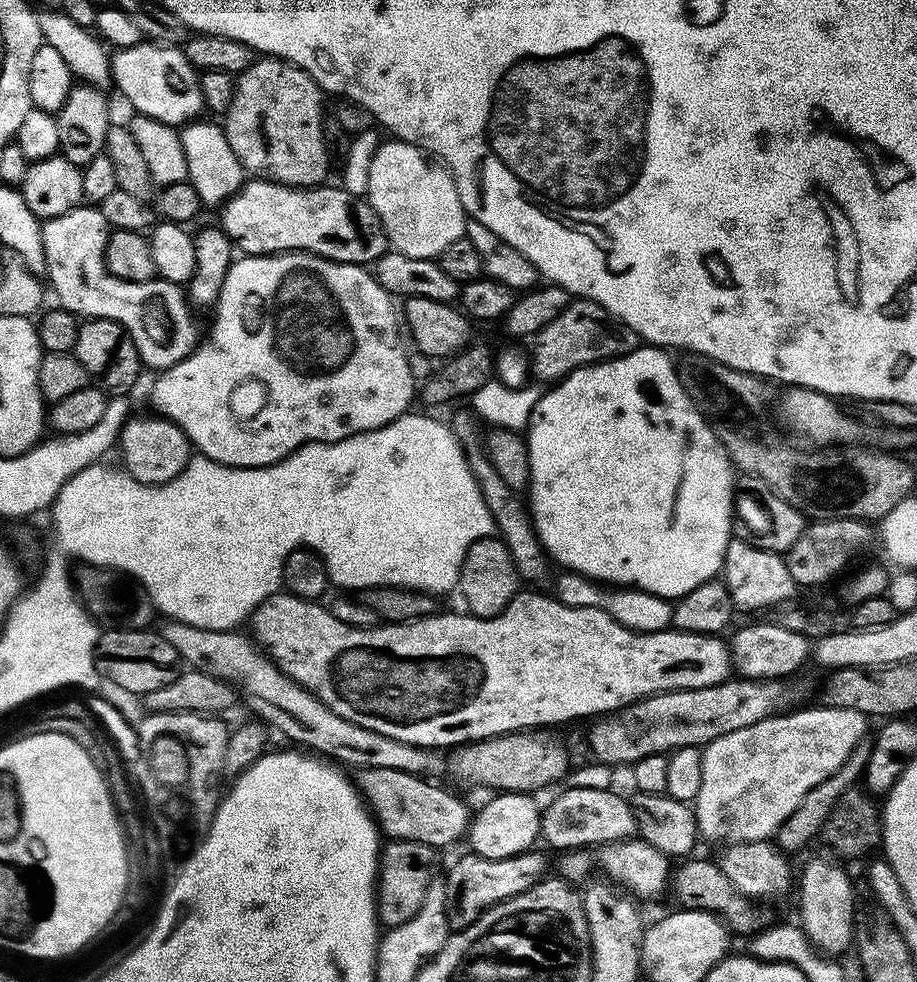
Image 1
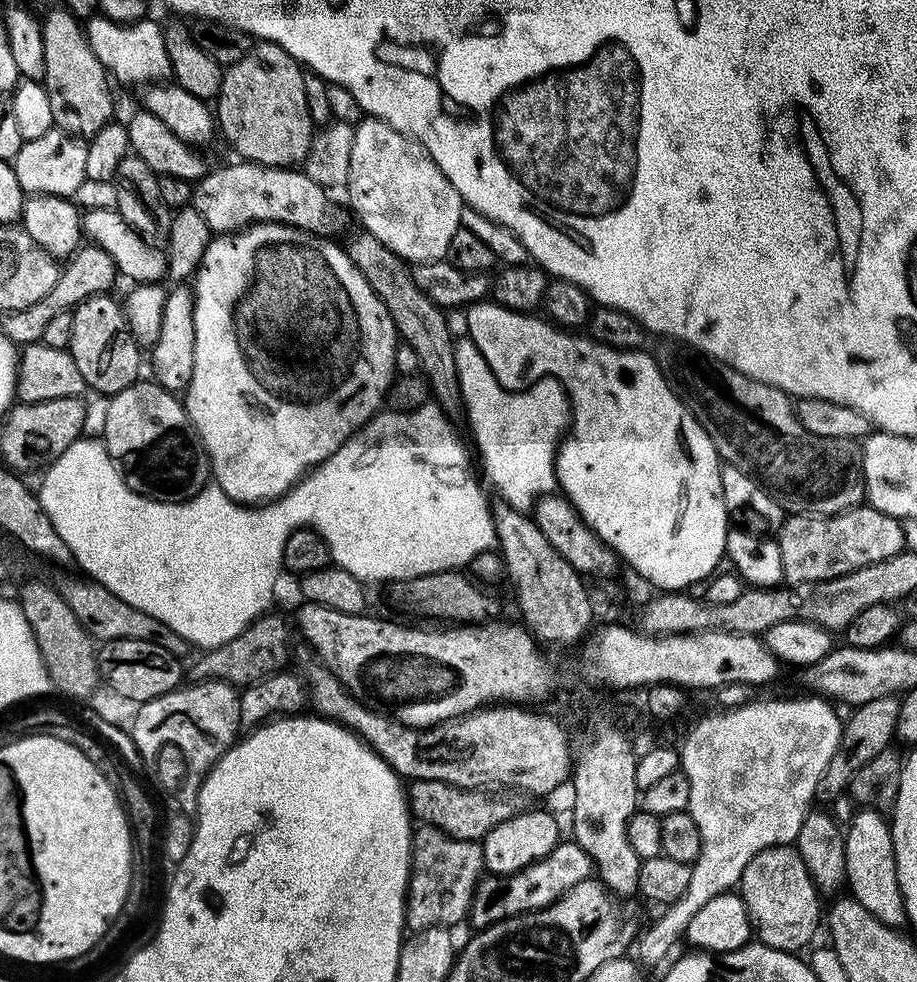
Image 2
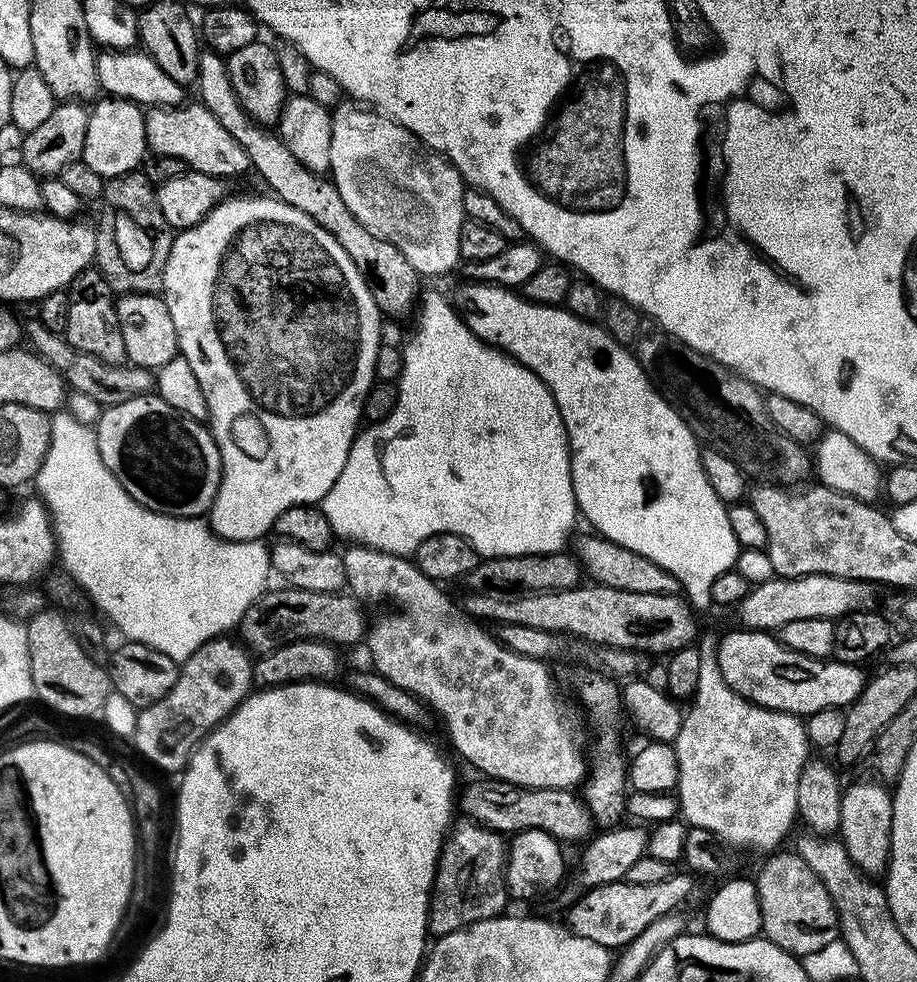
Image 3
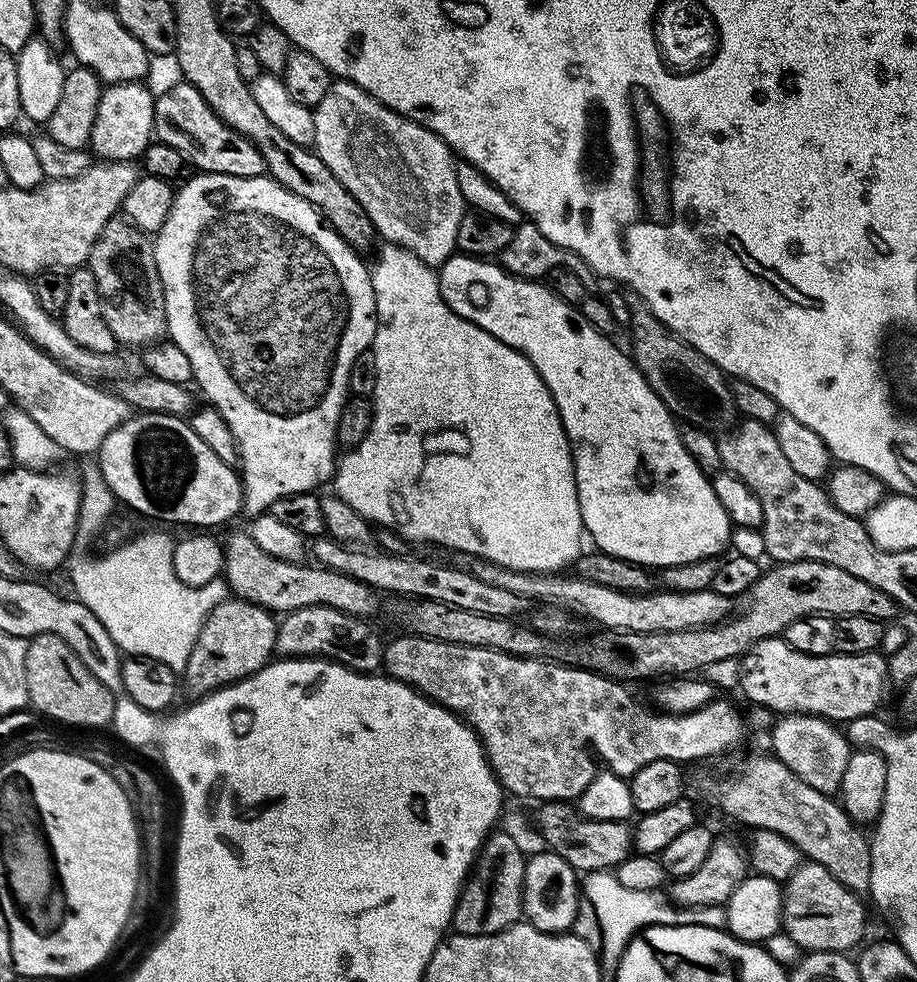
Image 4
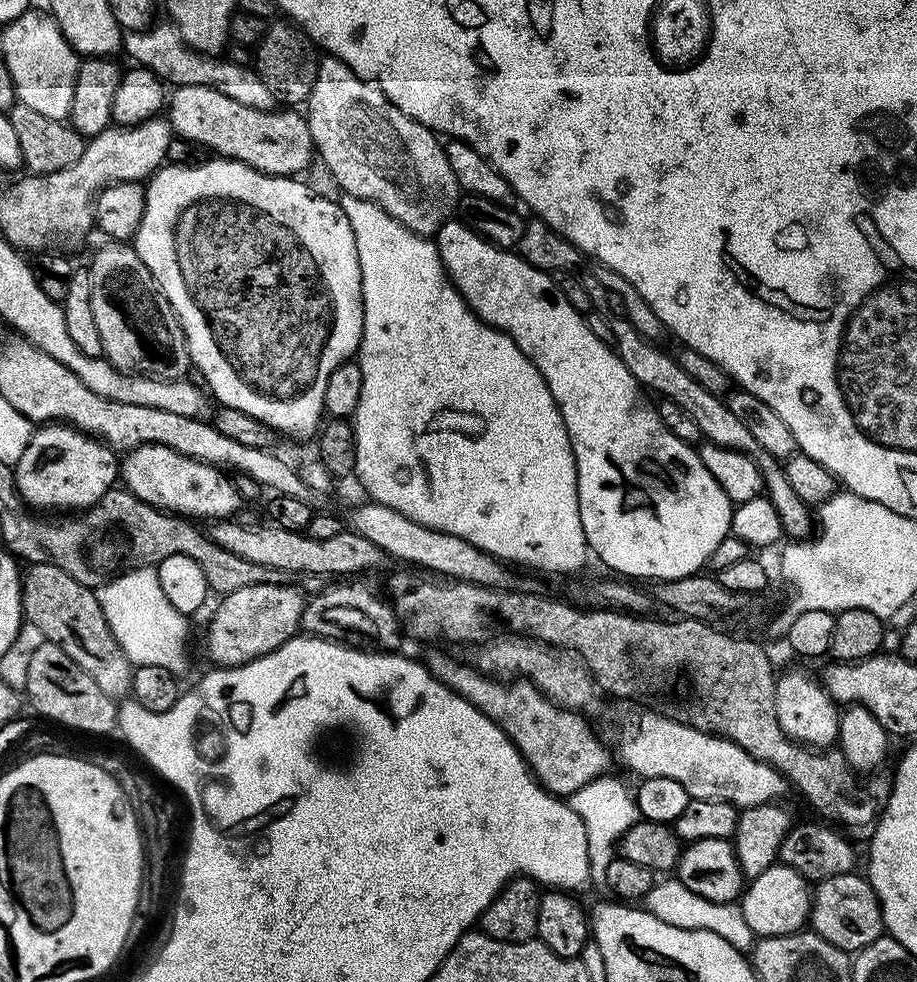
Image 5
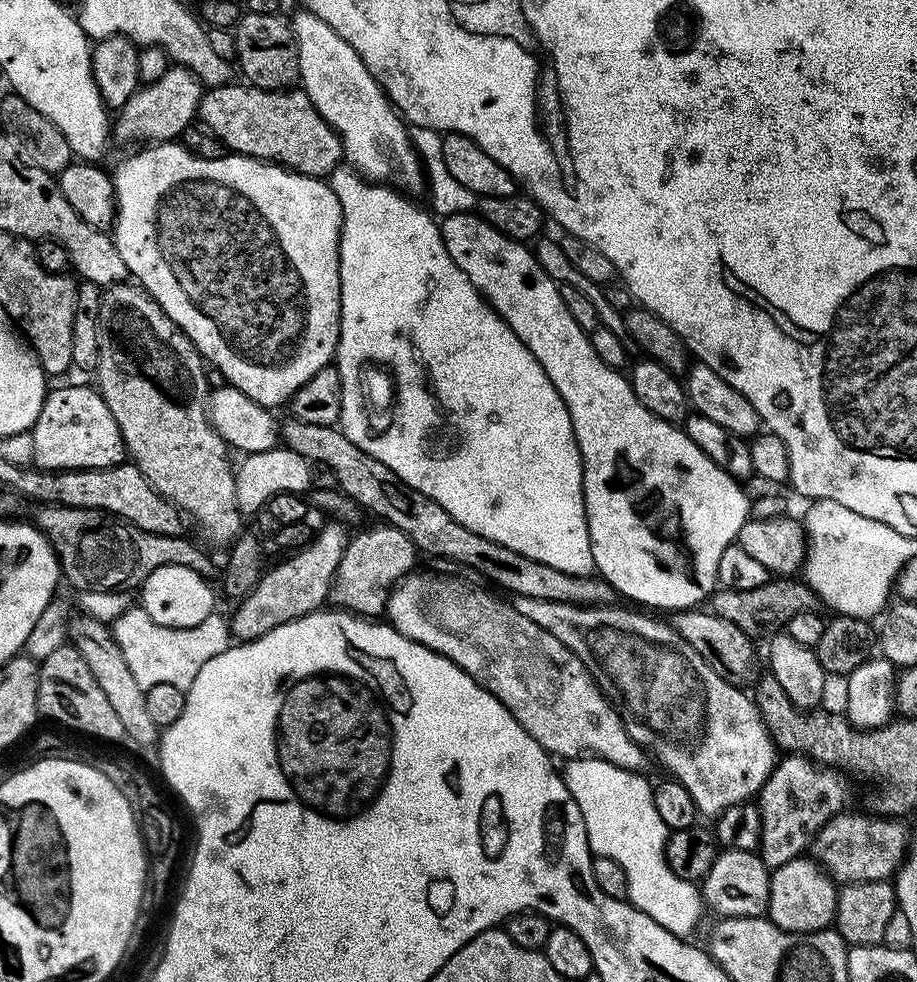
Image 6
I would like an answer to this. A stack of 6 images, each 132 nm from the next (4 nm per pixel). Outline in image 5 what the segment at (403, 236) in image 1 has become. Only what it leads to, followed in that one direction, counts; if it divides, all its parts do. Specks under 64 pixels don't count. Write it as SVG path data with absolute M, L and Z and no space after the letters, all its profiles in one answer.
M325 55L320 69L315 69L312 92L306 101L306 119L310 126L314 152L324 159L328 172L344 187L350 196L377 204L386 214L390 214L402 226L406 226L416 236L435 237L439 228L457 211L462 195L460 183L446 162L444 144L441 137L431 128L414 122L398 106L394 106L370 80L356 76L335 56Z

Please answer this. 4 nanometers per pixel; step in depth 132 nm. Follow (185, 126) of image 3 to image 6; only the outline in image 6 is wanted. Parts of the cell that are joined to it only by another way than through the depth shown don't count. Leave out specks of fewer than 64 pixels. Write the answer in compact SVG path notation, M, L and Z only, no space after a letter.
M229 82L217 88L208 88L200 100L199 123L210 126L218 138L222 138L225 149L237 156L253 156L255 160L266 160L281 168L300 172L303 176L331 177L344 160L344 147L340 135L328 125L326 118L318 114L314 102L303 90L281 90L271 92L265 88L253 88L247 82Z

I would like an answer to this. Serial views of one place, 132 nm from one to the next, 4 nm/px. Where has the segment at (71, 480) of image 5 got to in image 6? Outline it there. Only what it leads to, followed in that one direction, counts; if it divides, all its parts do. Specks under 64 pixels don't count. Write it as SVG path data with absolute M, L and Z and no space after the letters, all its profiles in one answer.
M68 384L65 388L53 387L42 402L42 414L32 427L34 454L32 464L48 472L79 470L80 468L112 468L126 460L122 430L110 414L110 406L95 387Z

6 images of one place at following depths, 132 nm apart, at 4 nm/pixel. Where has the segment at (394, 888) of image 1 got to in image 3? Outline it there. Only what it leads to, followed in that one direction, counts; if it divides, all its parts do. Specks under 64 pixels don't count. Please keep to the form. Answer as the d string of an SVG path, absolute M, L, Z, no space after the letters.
M460 818L453 823L444 838L436 877L432 883L432 900L428 904L428 931L439 938L468 928L474 922L494 918L510 904L504 866L508 859L508 844L498 832L483 828L475 820Z

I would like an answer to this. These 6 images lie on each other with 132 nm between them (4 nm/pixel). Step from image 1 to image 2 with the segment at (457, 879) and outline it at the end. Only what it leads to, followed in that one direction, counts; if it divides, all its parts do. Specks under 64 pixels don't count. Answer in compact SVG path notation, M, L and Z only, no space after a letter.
M571 838L561 839L546 858L535 860L530 866L518 870L509 876L485 875L481 879L479 888L476 889L476 897L472 900L472 908L468 911L467 923L473 924L473 929L488 928L494 922L505 920L507 916L520 916L523 912L533 912L548 908L558 898L562 898L578 882L589 879L593 875L594 865L590 854L582 850L575 840Z

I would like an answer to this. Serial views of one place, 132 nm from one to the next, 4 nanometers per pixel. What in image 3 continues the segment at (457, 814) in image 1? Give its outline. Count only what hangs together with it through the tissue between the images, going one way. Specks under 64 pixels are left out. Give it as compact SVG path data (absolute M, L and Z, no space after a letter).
M476 778L465 792L463 789L458 808L467 819L501 834L546 830L546 834L561 842L584 842L594 832L594 821L587 804L570 788L523 788L501 780Z

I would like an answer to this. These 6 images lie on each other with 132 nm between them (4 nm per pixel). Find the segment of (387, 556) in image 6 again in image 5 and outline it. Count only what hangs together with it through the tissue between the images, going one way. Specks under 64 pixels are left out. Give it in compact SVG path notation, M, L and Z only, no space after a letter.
M352 578L349 579L347 582L336 582L333 584L336 584L331 588L331 586L325 587L323 590L315 593L305 603L304 606L304 613L302 614L302 618L300 619L300 627L303 629L307 635L310 636L319 636L322 640L334 640L337 644L347 644L350 648L358 648L365 652L396 652L397 649L399 649L400 640L402 641L402 629L400 627L400 623L398 622L398 618L394 614L394 610L392 609L391 603L383 595L380 596L378 593L375 592L374 589L368 588L368 584L366 581L367 579L364 578Z

